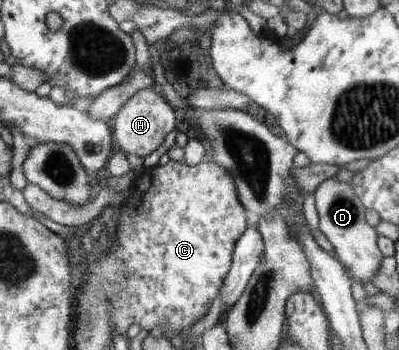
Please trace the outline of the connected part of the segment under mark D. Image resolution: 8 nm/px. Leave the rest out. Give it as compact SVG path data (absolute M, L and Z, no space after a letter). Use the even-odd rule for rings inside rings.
M335 177L323 180L313 193L319 215L319 230L334 246L335 258L339 259L349 278L366 284L379 270L383 253L378 247L377 231L365 220L366 208L353 192L352 184Z

